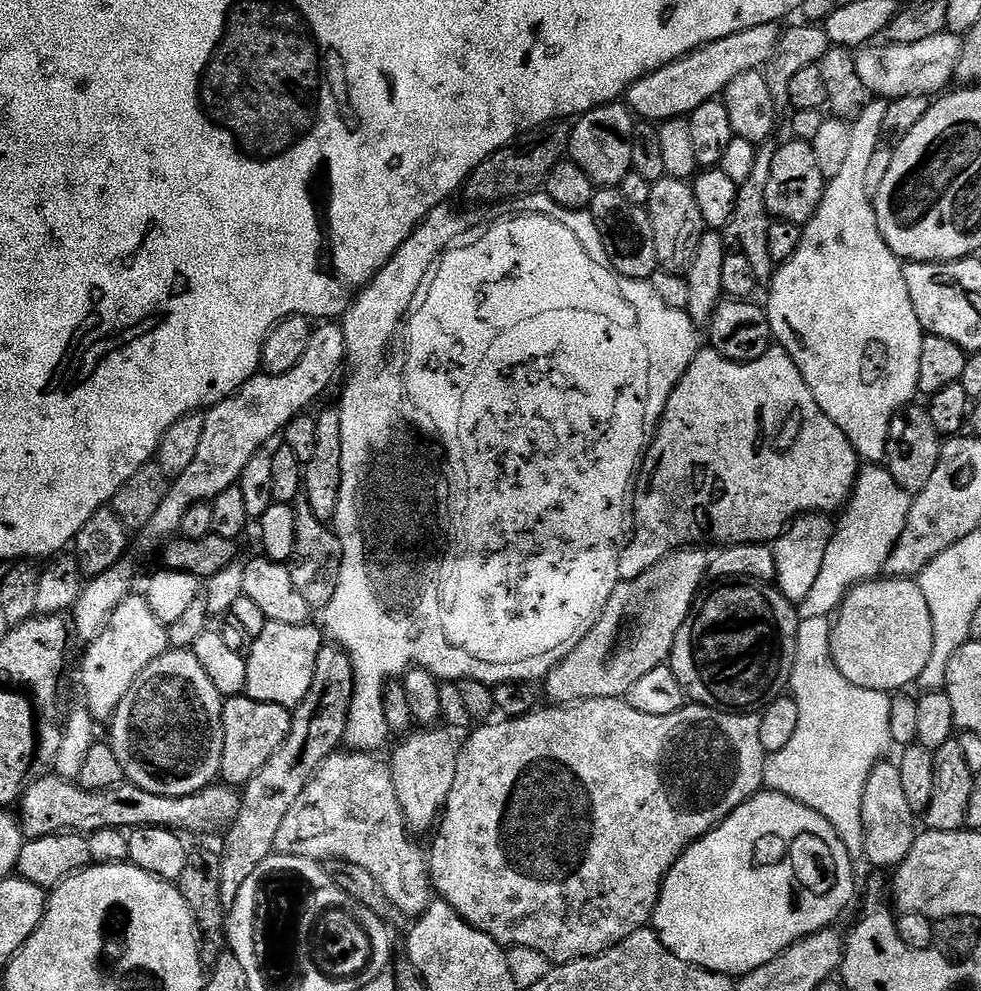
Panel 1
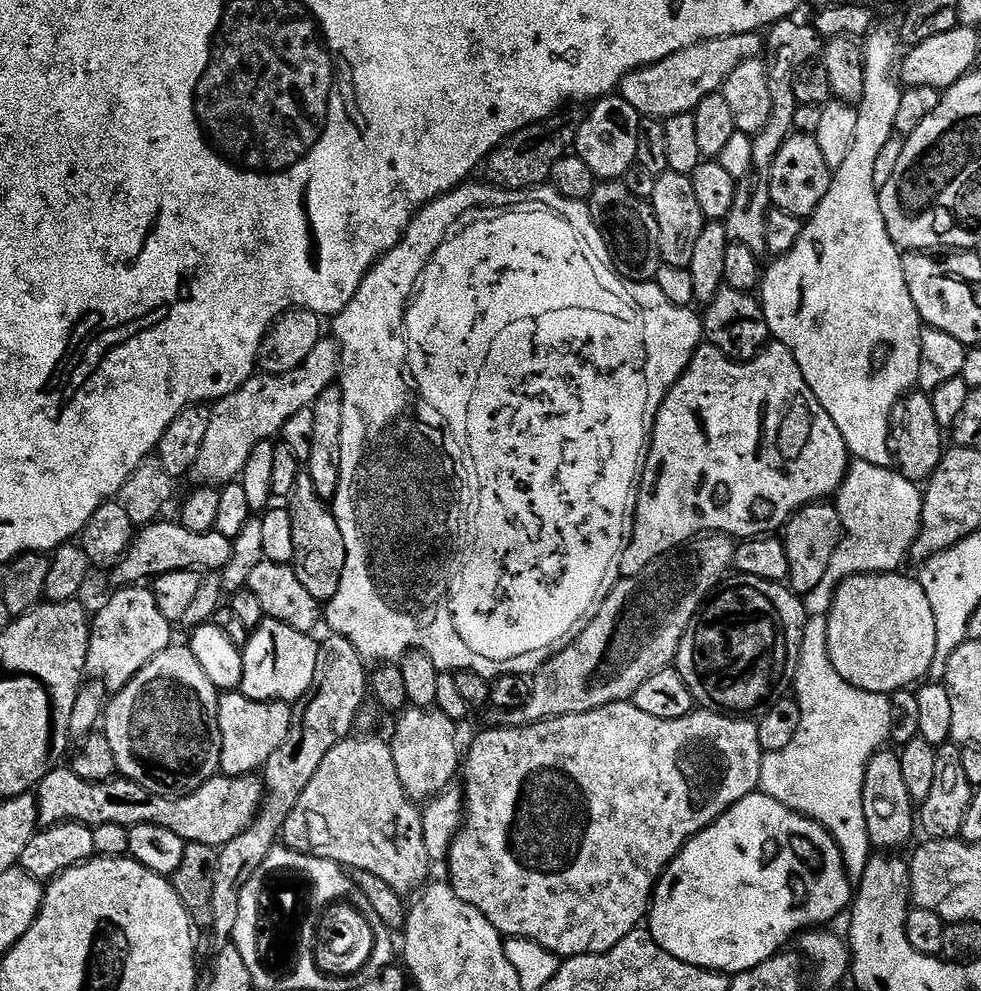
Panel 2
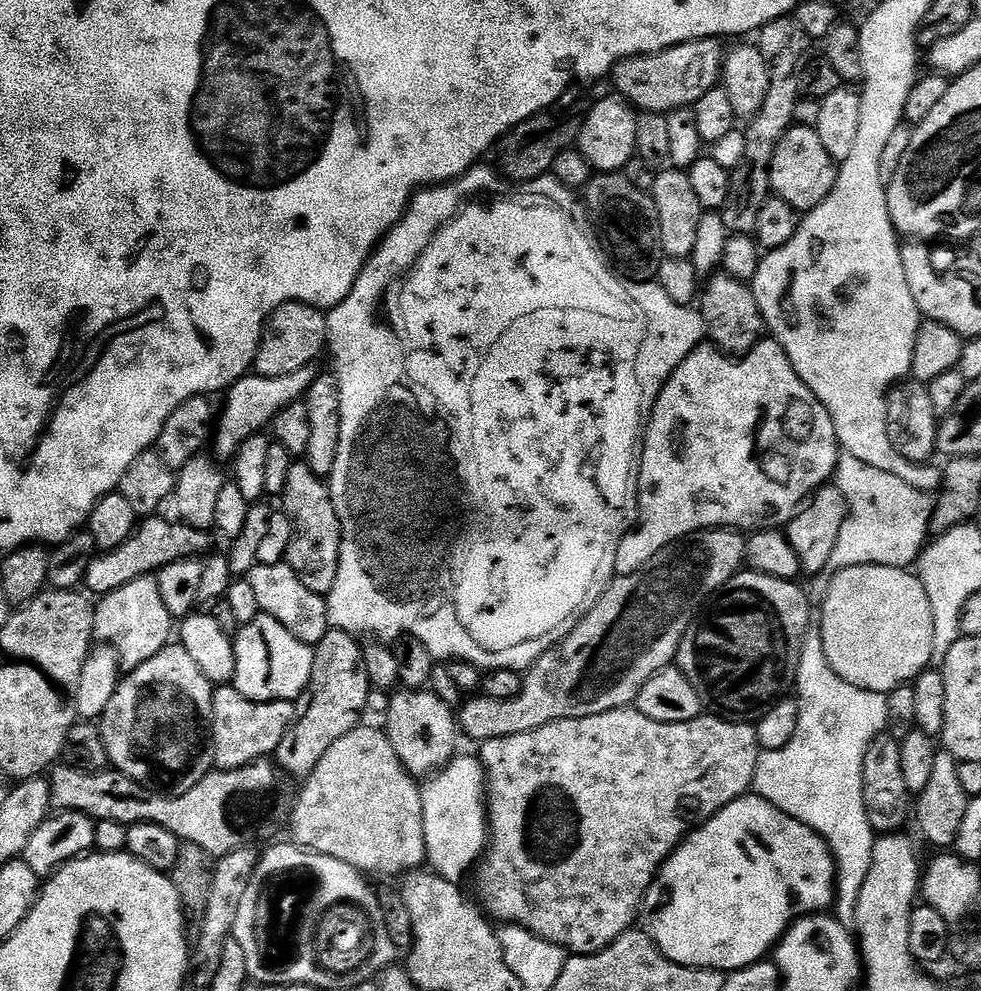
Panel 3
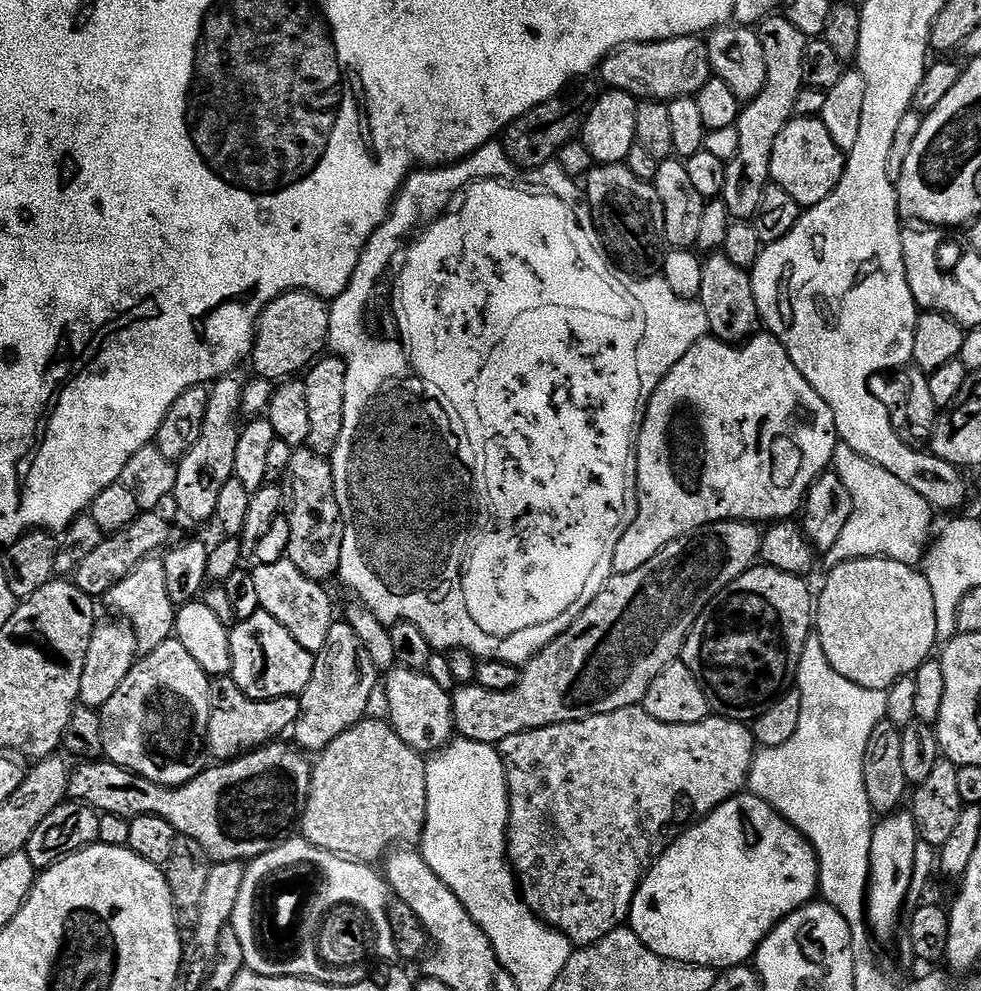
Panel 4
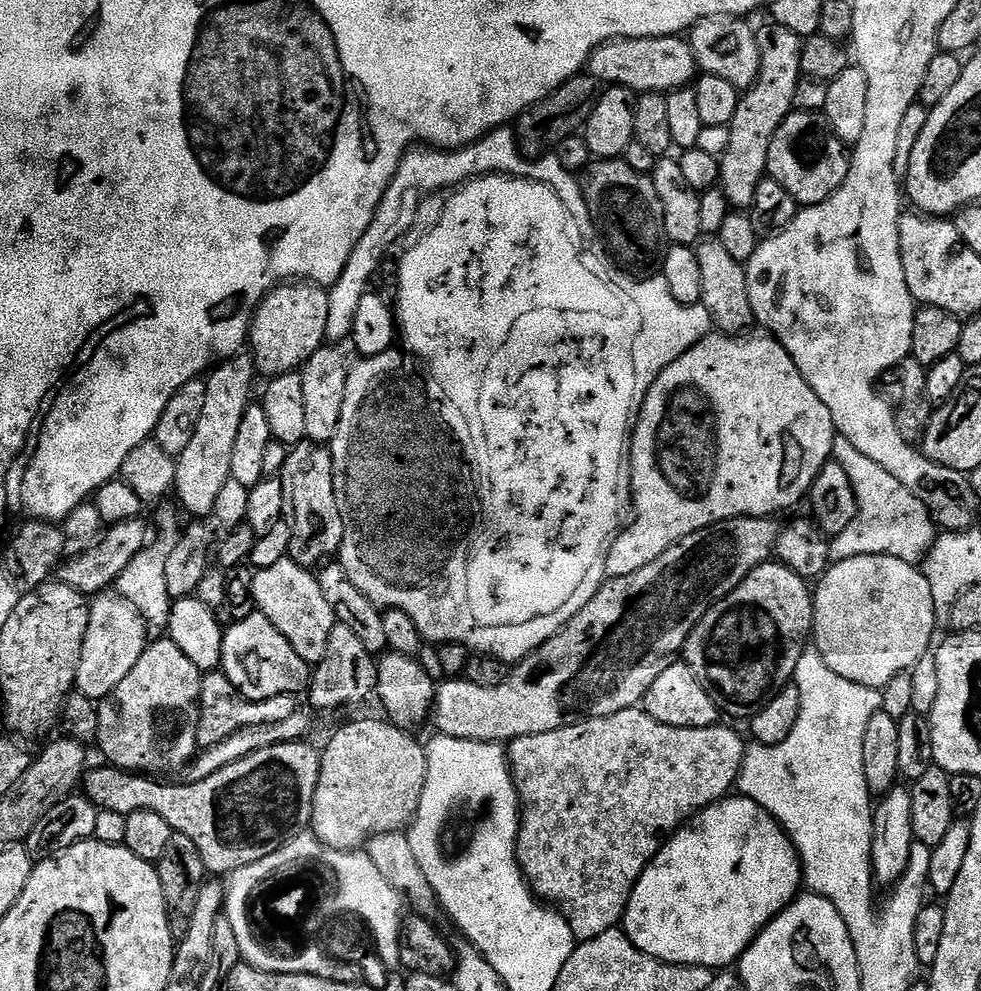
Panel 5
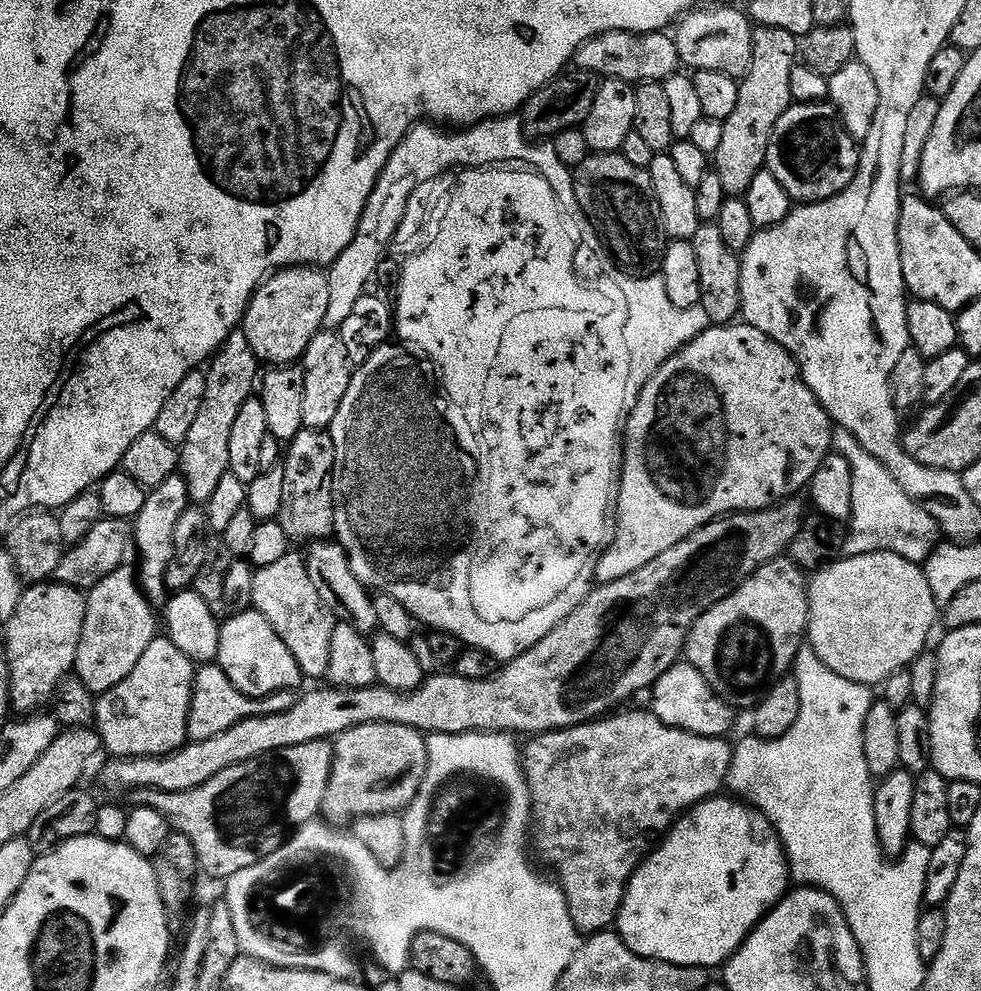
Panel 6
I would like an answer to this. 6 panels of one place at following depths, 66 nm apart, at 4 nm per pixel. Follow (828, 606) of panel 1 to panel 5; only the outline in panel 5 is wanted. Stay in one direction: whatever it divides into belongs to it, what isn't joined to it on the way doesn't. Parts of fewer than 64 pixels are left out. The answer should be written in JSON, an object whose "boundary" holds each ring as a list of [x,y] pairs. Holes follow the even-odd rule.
{"boundary":[[[837,435],[832,447],[831,459],[836,460],[850,474],[850,482],[856,491],[856,517],[829,543],[828,549],[832,560],[849,560],[855,556],[890,556],[907,564],[919,565],[921,559],[929,552],[936,532],[935,520],[931,512],[898,478],[886,474],[878,462],[866,458],[854,442]]]}

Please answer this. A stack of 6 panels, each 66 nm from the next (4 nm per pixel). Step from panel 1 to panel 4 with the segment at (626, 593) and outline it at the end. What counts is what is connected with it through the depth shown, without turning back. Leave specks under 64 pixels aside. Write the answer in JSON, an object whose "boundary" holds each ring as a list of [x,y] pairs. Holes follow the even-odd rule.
{"boundary":[[[720,520],[691,532],[685,540],[670,542],[646,566],[630,574],[613,575],[597,597],[554,642],[523,665],[520,681],[505,692],[491,692],[479,686],[460,686],[452,692],[452,722],[463,739],[498,746],[519,732],[545,728],[551,724],[569,724],[587,716],[610,714],[614,710],[637,707],[646,690],[666,666],[677,663],[684,643],[706,606],[722,590],[760,560],[761,529],[742,520]]]}

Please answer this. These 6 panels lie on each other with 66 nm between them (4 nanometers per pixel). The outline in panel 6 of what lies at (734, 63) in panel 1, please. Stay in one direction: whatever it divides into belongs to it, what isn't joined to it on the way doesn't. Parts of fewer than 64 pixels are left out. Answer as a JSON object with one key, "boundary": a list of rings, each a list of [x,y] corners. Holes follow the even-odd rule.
{"boundary":[[[664,30],[658,32],[603,32],[590,38],[579,48],[574,62],[581,71],[594,72],[600,78],[624,80],[633,86],[662,82],[668,76],[677,75],[681,67],[676,41]]]}

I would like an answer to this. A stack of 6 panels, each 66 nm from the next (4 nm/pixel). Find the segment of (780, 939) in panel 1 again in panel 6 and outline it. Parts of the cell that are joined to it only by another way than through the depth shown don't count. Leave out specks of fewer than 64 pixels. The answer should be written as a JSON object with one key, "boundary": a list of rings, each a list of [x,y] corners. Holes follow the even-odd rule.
{"boundary":[[[717,794],[710,800],[703,800],[695,808],[683,813],[672,825],[670,831],[659,841],[657,847],[645,856],[644,861],[636,867],[636,872],[628,879],[628,889],[620,907],[620,914],[616,918],[615,927],[618,935],[624,939],[626,946],[634,950],[647,960],[661,960],[667,964],[686,966],[687,968],[719,969],[728,963],[736,951],[744,944],[744,939],[751,934],[753,928],[788,895],[790,891],[790,873],[788,871],[788,856],[784,853],[784,844],[774,830],[774,826],[757,808],[745,804],[739,798],[729,798],[727,795]]]}

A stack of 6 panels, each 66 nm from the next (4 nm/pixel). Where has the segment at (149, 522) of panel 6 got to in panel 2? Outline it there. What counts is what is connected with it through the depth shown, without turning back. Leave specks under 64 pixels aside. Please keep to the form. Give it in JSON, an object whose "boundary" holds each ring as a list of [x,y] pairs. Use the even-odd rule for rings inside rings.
{"boundary":[[[129,586],[115,589],[113,596],[100,608],[100,613],[90,620],[92,633],[88,643],[86,672],[95,683],[103,686],[109,693],[122,691],[142,669],[162,650],[173,647],[173,621],[158,610],[151,587]]]}

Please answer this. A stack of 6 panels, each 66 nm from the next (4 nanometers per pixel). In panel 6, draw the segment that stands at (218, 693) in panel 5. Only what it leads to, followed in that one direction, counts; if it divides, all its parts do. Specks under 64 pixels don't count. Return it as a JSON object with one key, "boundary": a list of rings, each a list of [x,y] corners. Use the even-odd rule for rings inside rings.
{"boundary":[[[208,662],[196,668],[196,680],[192,684],[192,705],[188,715],[189,741],[206,742],[206,738],[214,738],[214,734],[222,734],[222,730],[230,730],[238,722],[255,716],[278,714],[282,710],[290,710],[298,699],[295,691],[275,692],[269,696],[247,696],[230,682],[230,678],[219,666],[219,663]]]}

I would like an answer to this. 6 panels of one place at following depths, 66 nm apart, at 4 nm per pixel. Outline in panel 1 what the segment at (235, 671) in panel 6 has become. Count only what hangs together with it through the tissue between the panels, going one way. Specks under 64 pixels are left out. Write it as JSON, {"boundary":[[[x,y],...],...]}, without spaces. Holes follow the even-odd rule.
{"boundary":[[[312,622],[302,626],[268,623],[266,630],[251,641],[246,653],[246,695],[289,710],[303,702],[310,682],[314,682],[314,662],[318,662],[318,650],[322,647],[321,629],[314,625]]]}

